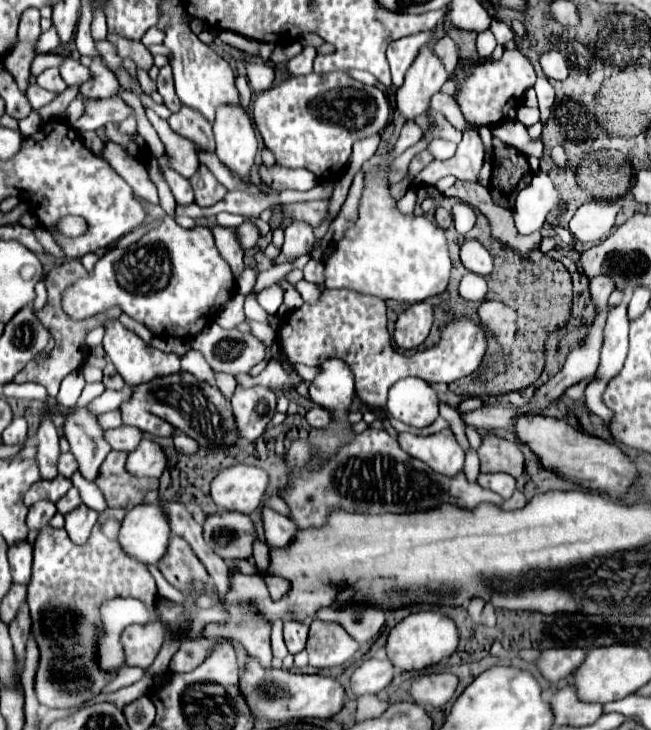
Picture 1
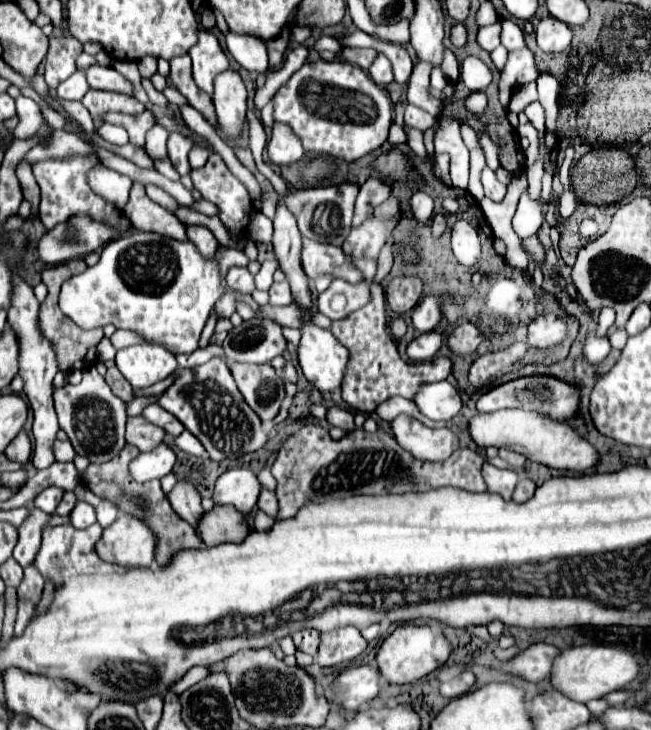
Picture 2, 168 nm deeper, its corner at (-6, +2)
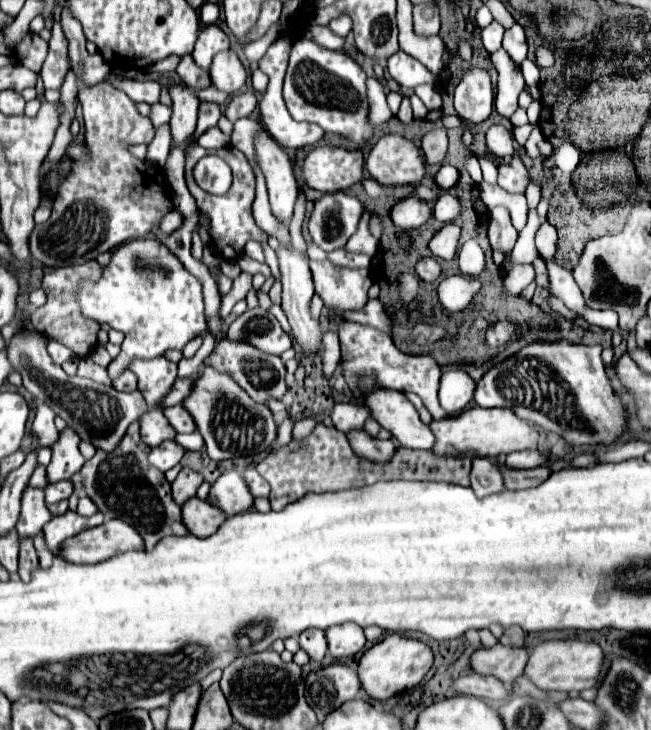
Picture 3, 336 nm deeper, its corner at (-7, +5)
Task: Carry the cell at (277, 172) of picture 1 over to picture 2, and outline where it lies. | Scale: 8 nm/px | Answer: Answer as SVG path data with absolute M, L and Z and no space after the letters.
M274 123L272 139L266 147L268 161L276 167L290 167L304 157L304 151L300 151L300 149L302 149L300 141L292 139L292 131L288 131L288 127L284 127L280 123Z

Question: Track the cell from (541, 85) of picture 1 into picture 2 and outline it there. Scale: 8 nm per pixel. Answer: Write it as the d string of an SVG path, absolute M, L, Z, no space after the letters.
M542 73L538 77L538 95L546 109L546 131L556 139L556 119L558 119L558 79L550 73Z

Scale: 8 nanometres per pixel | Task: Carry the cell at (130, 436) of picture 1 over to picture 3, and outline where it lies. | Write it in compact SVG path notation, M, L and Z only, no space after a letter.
M161 408L147 410L139 422L141 422L141 438L151 448L165 442L165 440L175 440L175 436L177 436L175 428L169 424L169 420L165 418Z

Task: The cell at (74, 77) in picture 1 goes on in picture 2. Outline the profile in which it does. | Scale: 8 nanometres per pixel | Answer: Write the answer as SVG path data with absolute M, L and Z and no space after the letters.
M92 65L84 69L84 75L88 79L88 85L92 89L104 89L104 91L120 91L126 95L132 95L132 85L112 67L100 67Z

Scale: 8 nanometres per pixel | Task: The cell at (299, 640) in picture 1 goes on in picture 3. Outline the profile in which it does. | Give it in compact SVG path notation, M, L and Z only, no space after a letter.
M305 630L299 636L299 644L301 648L309 654L311 660L321 662L327 654L327 640L325 640L325 632L321 630Z

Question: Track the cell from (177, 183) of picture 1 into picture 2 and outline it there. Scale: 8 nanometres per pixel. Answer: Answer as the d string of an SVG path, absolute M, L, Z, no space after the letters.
M172 133L168 139L168 157L172 161L172 167L180 173L180 177L190 175L190 163L188 163L188 151L192 149L192 141L184 135Z

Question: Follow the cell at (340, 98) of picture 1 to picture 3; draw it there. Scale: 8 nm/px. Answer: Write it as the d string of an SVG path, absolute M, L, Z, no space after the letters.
M299 38L291 50L283 98L289 114L295 120L315 122L325 132L337 132L351 138L355 144L363 144L371 138L373 130L373 126L367 122L365 80L367 76L363 68L347 54L327 50L309 38Z

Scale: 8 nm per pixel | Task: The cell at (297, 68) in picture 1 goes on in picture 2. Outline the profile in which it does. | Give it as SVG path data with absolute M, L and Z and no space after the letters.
M322 35L316 43L314 43L314 51L316 53L320 53L320 51L332 51L332 53L340 53L340 43L334 39L334 37L330 37L330 35Z

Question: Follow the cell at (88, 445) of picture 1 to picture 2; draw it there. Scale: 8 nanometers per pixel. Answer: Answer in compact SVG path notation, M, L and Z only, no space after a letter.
M92 365L84 371L80 385L66 385L62 389L54 389L54 405L60 427L66 431L74 451L90 459L90 463L106 463L114 455L122 451L124 441L124 425L126 425L126 403L120 401L104 381L104 377Z

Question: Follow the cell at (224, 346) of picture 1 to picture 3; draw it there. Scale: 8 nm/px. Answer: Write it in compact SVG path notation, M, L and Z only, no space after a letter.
M253 308L243 312L227 332L231 340L249 340L249 344L261 348L269 354L283 354L293 346L291 336L283 332L281 324L271 312Z

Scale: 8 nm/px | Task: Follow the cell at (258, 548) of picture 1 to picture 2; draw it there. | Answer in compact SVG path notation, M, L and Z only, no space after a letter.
M258 511L254 517L256 531L268 531L268 529L272 529L272 523L274 523L274 519L270 515L264 515L264 511Z

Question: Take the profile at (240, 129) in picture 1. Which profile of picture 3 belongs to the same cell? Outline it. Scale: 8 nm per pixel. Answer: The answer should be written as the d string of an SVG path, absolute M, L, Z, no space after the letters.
M223 50L219 52L215 58L213 58L213 64L211 64L211 80L213 84L227 92L229 96L233 96L235 92L241 90L241 86L245 84L247 80L247 72L241 64L241 60L237 58L235 50Z

